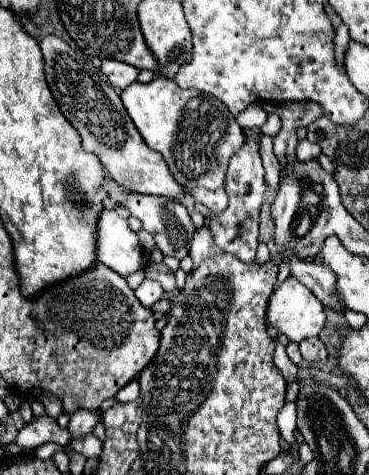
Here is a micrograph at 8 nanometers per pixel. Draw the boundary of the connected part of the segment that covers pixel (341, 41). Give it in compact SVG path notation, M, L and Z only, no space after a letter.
M342 23L336 29L336 36L334 39L335 44L335 57L339 66L343 66L344 63L344 52L347 48L348 42L350 41L348 27Z

